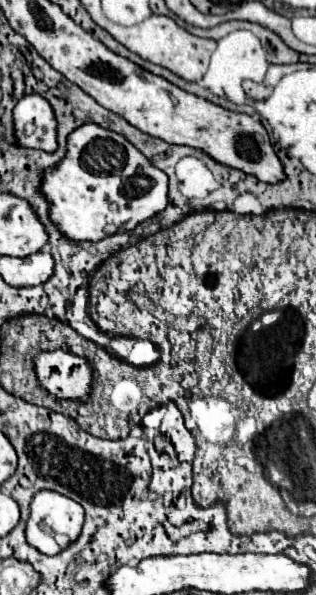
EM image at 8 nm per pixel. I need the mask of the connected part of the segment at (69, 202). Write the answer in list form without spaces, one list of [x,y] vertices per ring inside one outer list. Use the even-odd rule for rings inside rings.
[[[86,122],[68,134],[66,156],[56,166],[44,168],[40,192],[50,204],[50,222],[64,238],[74,242],[98,242],[110,234],[110,224],[114,224],[118,232],[128,232],[144,220],[162,212],[168,204],[168,176],[162,170],[154,168],[150,160],[124,136],[94,122]]]

